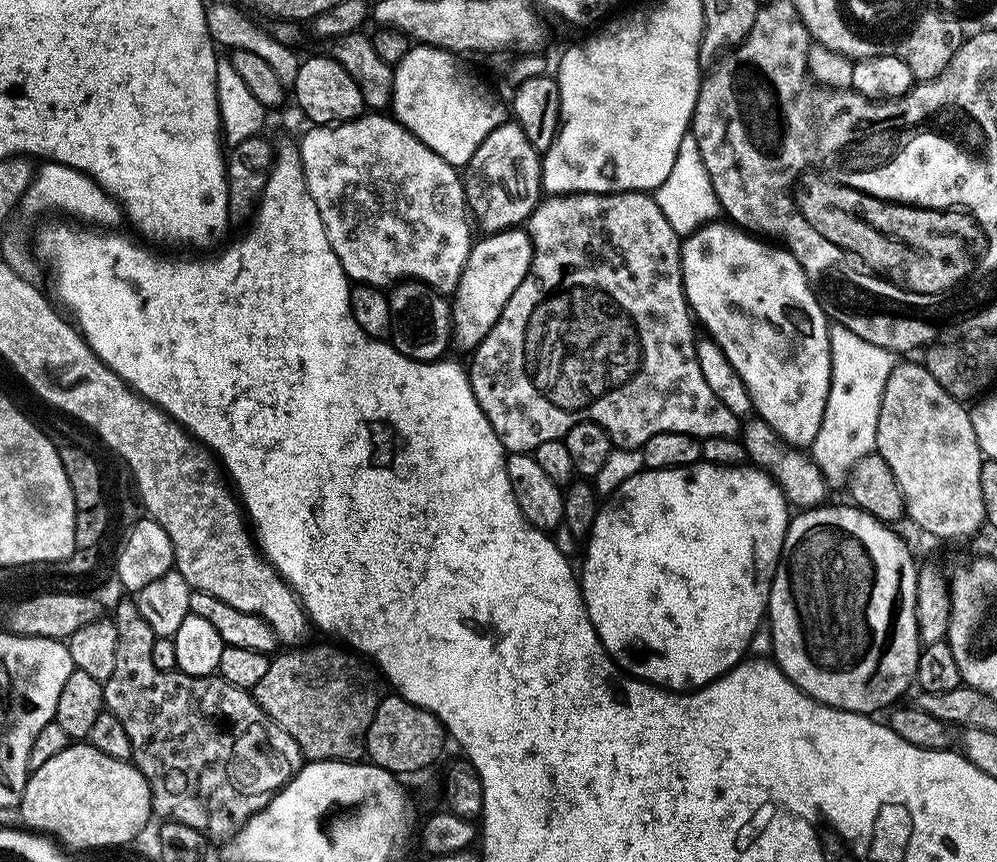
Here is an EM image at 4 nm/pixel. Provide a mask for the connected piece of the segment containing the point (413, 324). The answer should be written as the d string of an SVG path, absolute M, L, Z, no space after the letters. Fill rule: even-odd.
M401 281L393 287L389 304L395 318L392 331L394 347L414 361L441 359L451 343L451 305L435 289L420 281Z

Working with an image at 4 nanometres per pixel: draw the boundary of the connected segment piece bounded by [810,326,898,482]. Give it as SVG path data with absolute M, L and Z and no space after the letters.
M839 326L829 327L828 341L832 355L832 381L824 417L812 443L810 456L825 481L833 482L843 481L858 458L873 455L886 378L890 378L898 356Z

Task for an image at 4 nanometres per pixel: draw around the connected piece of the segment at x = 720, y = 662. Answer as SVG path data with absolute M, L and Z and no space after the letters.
M697 462L684 468L649 468L626 478L610 496L597 507L592 527L584 548L584 565L578 568L578 587L584 613L600 639L601 649L621 673L643 680L673 694L687 694L731 672L749 651L752 637L756 635L766 616L768 585L776 571L776 560L788 529L790 505L784 499L780 485L767 472L755 466L725 466Z

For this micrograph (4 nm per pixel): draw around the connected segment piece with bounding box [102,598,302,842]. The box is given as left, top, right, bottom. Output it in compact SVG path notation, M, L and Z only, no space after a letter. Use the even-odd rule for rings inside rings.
M124 598L120 605L116 608L116 616L114 615L114 623L116 626L116 653L114 654L114 662L116 665L112 668L112 673L108 680L103 681L104 689L103 707L107 711L112 712L118 718L118 722L122 722L122 730L126 730L126 734L130 738L130 746L132 747L131 763L136 765L136 769L143 774L146 782L150 786L150 794L152 795L152 811L157 817L161 816L164 822L174 821L182 826L190 826L194 831L199 832L201 837L212 840L220 840L226 842L234 835L235 832L248 820L250 816L255 814L257 805L255 803L248 804L248 799L255 794L260 788L260 783L264 780L264 788L268 794L275 794L292 779L298 765L301 763L302 757L300 747L290 738L290 734L286 734L286 730L282 730L277 726L265 712L256 705L256 701L252 699L251 691L234 686L230 682L226 682L219 674L211 676L186 676L179 670L165 670L164 668L155 668L152 664L152 642L153 634L150 626L146 626L146 622L142 618L142 614L138 614L136 609L136 601L132 598Z

